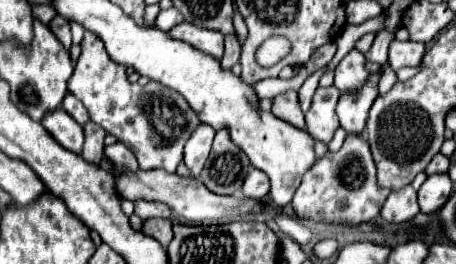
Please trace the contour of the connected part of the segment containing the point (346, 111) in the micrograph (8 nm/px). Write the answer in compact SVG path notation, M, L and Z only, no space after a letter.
M382 70L372 72L364 86L354 92L344 92L338 98L336 116L340 120L340 126L350 134L362 134L366 130L366 118L372 102L378 96L378 80Z

